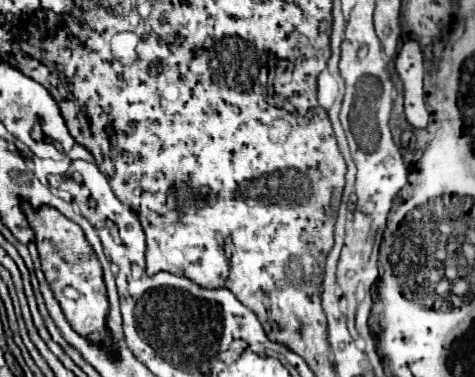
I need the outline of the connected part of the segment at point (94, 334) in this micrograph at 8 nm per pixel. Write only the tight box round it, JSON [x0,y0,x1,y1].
[26,207,108,343]

